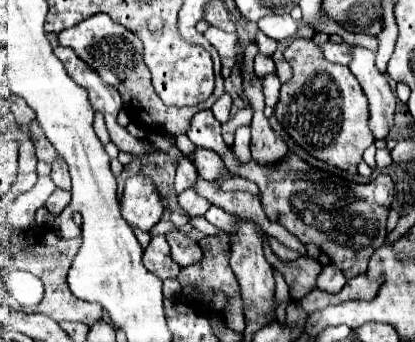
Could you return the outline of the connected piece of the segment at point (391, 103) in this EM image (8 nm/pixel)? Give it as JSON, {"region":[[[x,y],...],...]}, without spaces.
{"region":[[[352,44],[352,62],[350,70],[362,84],[364,94],[370,102],[370,130],[374,132],[374,138],[386,138],[392,128],[392,116],[396,108],[396,98],[388,86],[388,80],[384,74],[378,72],[374,64],[374,52],[370,52],[364,46]]]}

